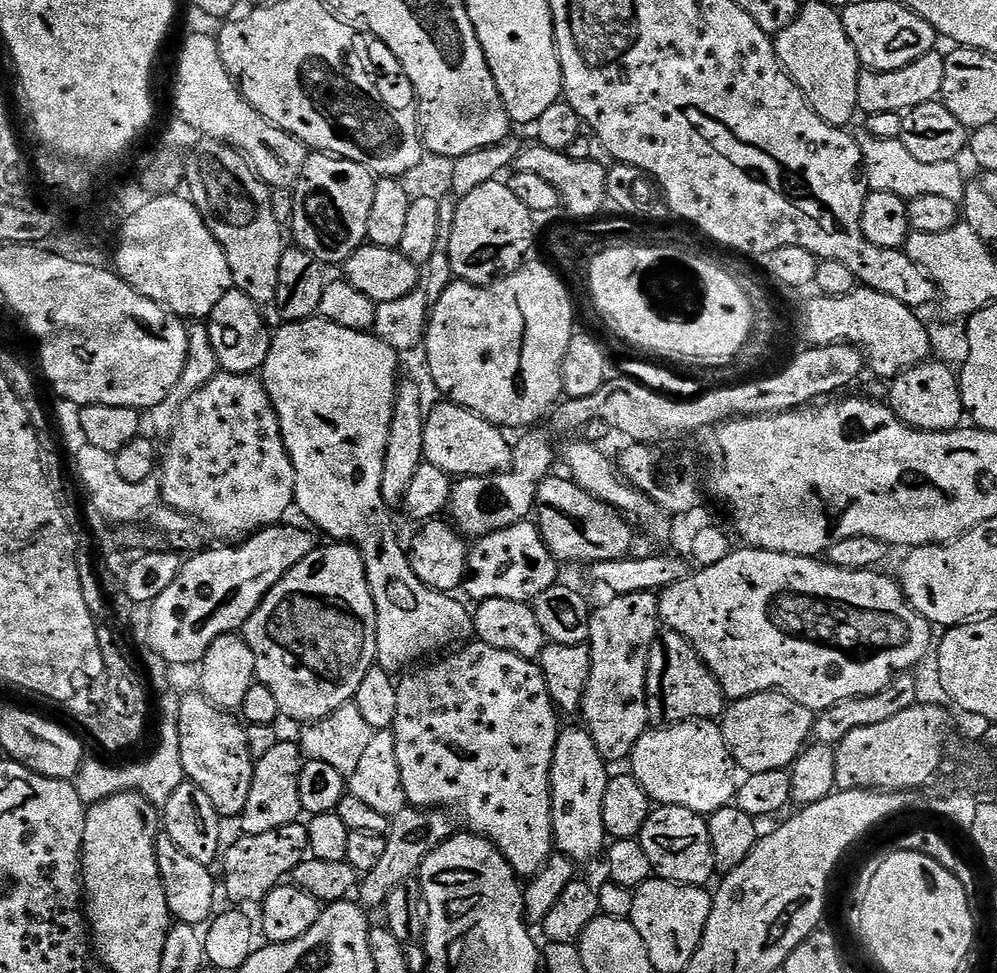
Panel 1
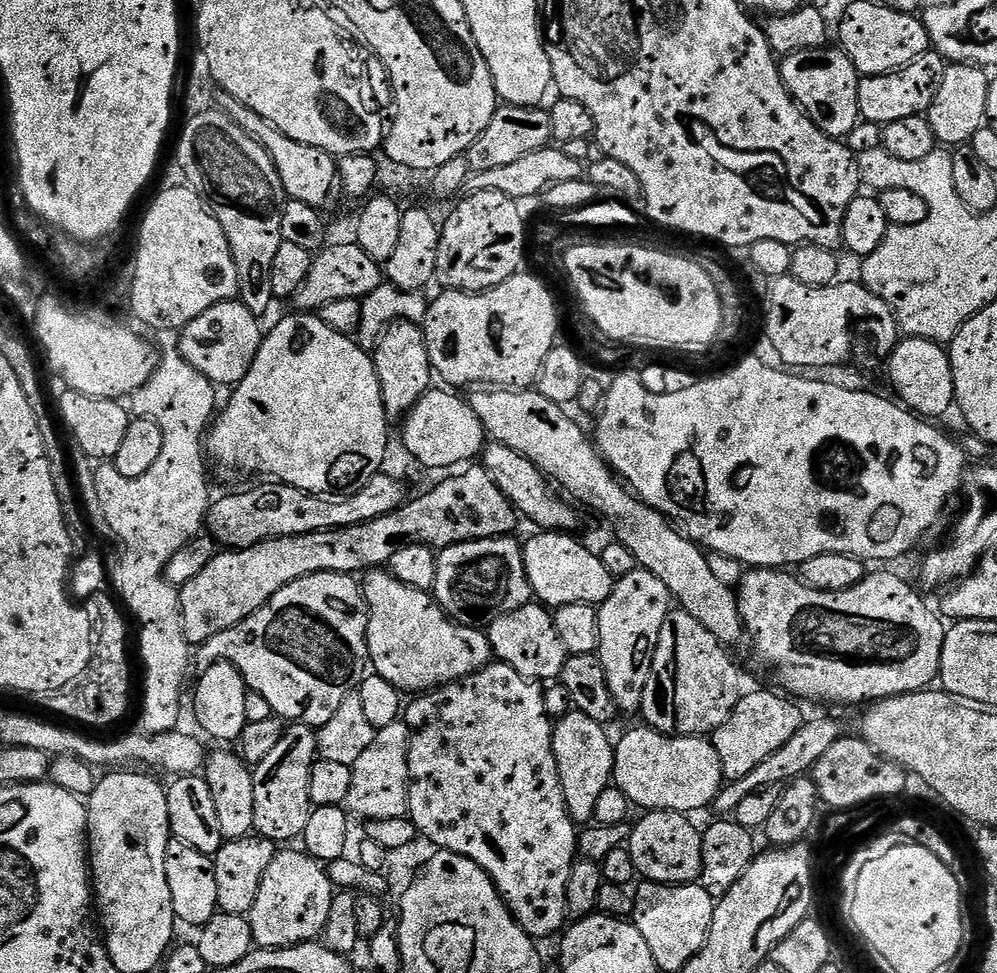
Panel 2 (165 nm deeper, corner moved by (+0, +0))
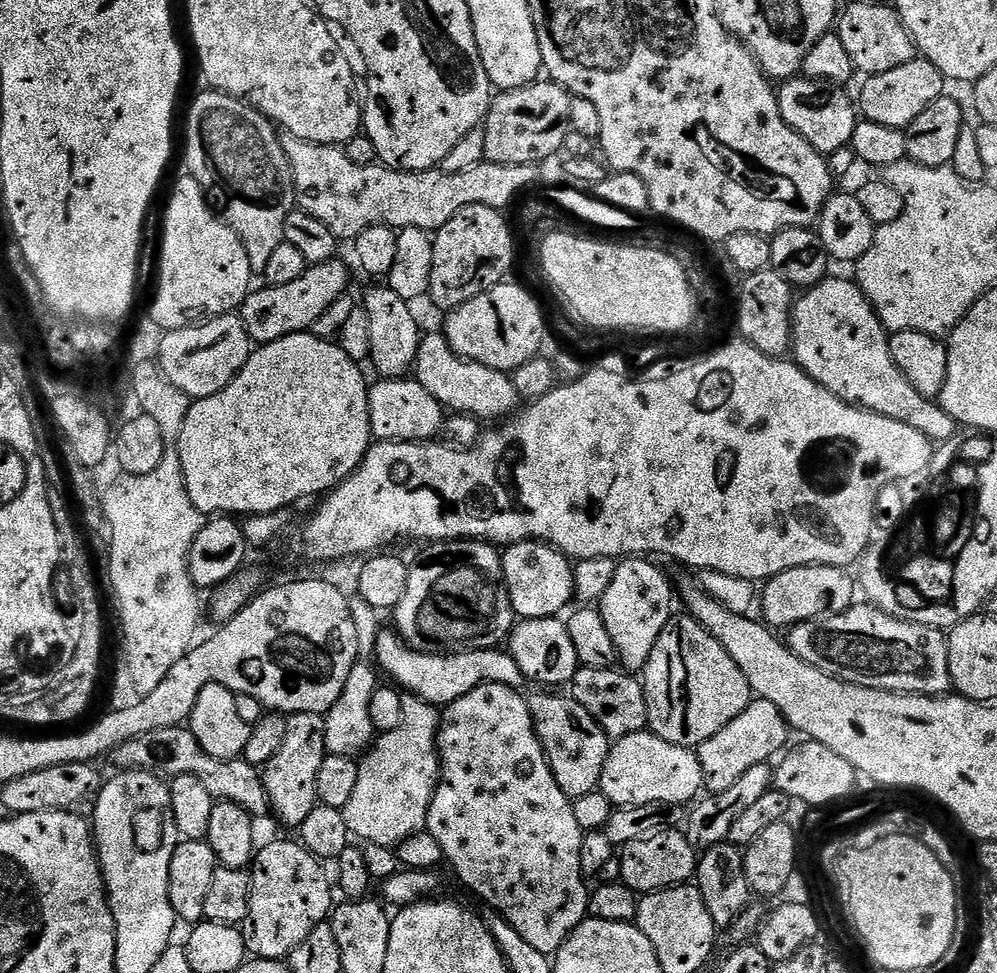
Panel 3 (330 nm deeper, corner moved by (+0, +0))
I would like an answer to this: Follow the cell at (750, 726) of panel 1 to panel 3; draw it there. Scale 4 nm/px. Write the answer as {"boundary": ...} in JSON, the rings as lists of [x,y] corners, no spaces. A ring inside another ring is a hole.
{"boundary":[[[753,698],[746,710],[734,718],[734,722],[726,722],[726,726],[722,726],[714,738],[706,738],[706,742],[695,748],[702,766],[704,788],[714,796],[722,794],[722,790],[730,790],[730,786],[734,786],[734,782],[738,782],[746,770],[775,761],[789,747],[788,735],[790,729],[782,710],[778,710],[774,702]]]}

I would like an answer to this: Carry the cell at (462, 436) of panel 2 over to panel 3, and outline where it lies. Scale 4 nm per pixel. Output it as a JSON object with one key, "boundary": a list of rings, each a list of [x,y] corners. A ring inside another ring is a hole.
{"boundary":[[[380,378],[377,379],[377,381],[377,384],[373,383],[368,390],[368,401],[370,402],[370,426],[372,427],[373,437],[375,437],[377,441],[383,442],[385,440],[395,440],[397,442],[432,442],[435,441],[441,433],[443,433],[444,422],[446,419],[446,409],[430,395],[430,393],[426,390],[426,386],[422,386],[414,378],[401,378],[398,380]]]}

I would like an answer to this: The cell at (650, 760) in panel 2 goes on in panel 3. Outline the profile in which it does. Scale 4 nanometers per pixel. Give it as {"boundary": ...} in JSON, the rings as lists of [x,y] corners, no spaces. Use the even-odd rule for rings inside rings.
{"boundary":[[[645,730],[615,741],[609,747],[606,766],[602,766],[599,791],[604,792],[616,808],[629,808],[643,804],[684,806],[687,800],[695,801],[703,788],[702,766],[695,751],[666,742],[651,730]]]}

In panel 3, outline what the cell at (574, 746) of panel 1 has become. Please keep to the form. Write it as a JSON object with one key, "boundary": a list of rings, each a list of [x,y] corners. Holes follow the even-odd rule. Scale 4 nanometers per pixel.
{"boundary":[[[568,694],[531,697],[528,705],[540,744],[558,786],[562,786],[570,798],[597,791],[602,778],[602,766],[606,766],[610,747],[608,736],[600,729],[598,722],[594,722],[594,718],[590,718],[590,714],[586,714],[586,710],[582,710],[582,706],[578,706],[578,702],[574,702]]]}

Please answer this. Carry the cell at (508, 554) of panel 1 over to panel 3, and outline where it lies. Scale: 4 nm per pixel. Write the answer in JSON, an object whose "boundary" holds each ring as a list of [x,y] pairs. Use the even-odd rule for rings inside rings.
{"boundary":[[[483,540],[436,542],[408,566],[406,594],[394,610],[395,631],[415,652],[477,652],[507,641],[514,627],[512,603],[504,584],[502,552]]]}

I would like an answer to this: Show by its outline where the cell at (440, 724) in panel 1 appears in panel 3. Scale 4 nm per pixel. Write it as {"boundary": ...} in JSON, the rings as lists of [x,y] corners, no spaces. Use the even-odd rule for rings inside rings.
{"boundary":[[[479,684],[474,690],[470,690],[470,694],[462,694],[462,698],[458,698],[443,709],[440,732],[436,735],[436,748],[440,751],[440,785],[436,787],[436,793],[430,802],[426,830],[435,838],[438,846],[442,846],[447,867],[450,866],[456,871],[457,878],[474,895],[481,896],[492,907],[493,913],[503,916],[506,922],[510,922],[510,926],[514,926],[514,930],[518,930],[518,934],[522,934],[522,938],[526,938],[526,942],[530,942],[534,950],[542,950],[542,954],[551,957],[567,942],[568,935],[589,915],[590,888],[589,885],[584,885],[586,877],[582,870],[582,842],[586,834],[574,818],[572,800],[562,790],[562,786],[558,786],[552,767],[548,765],[548,759],[532,721],[532,711],[524,694],[523,691],[505,684]]]}

